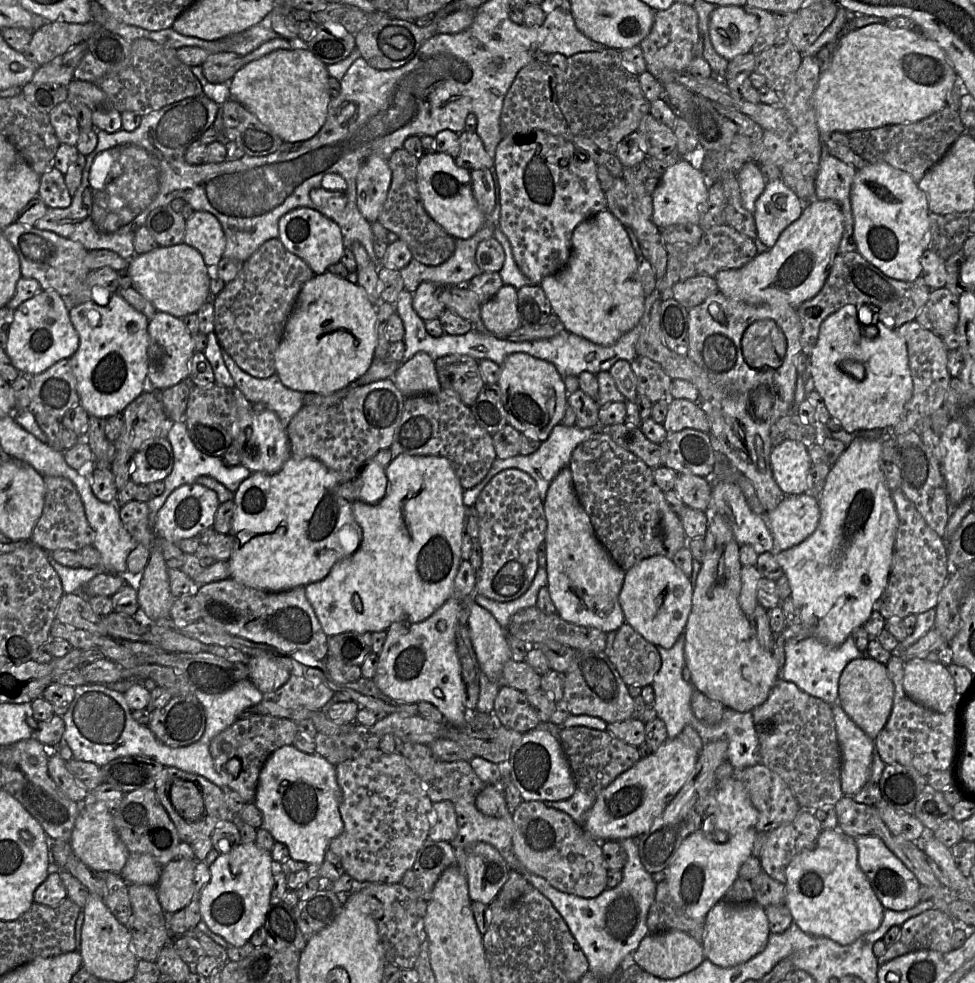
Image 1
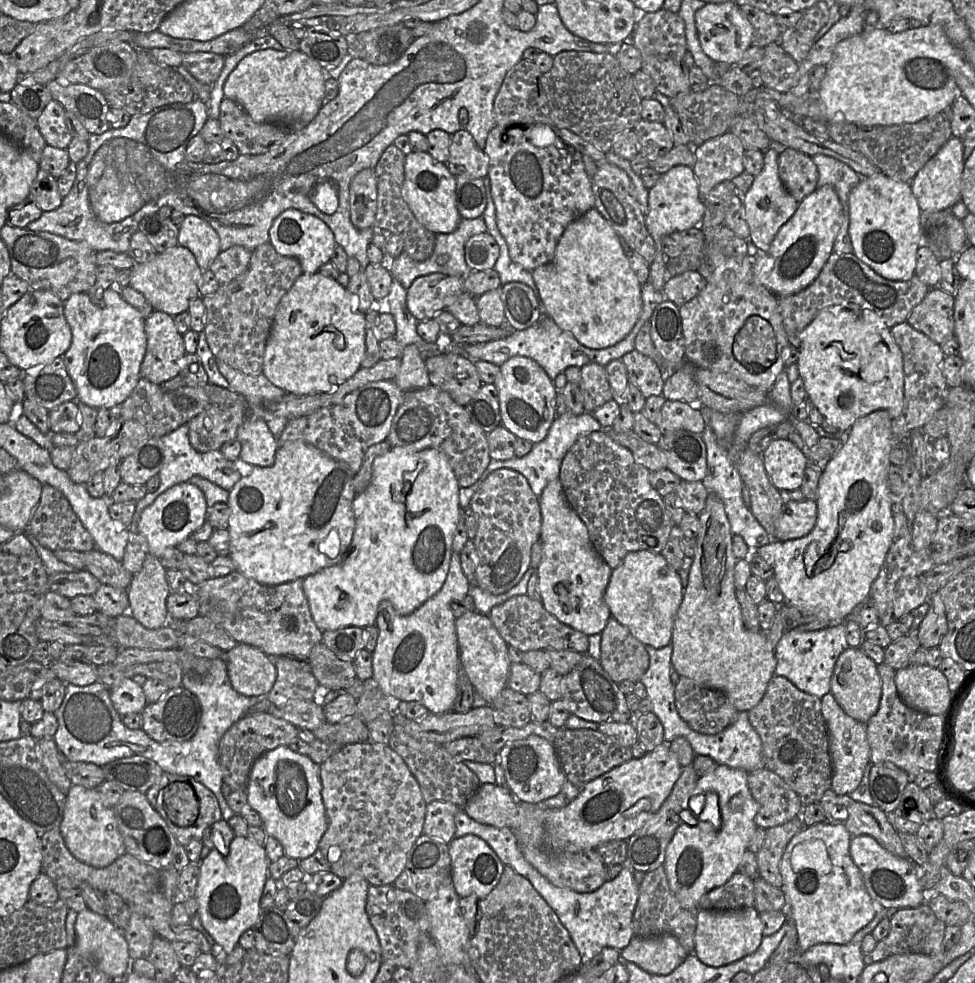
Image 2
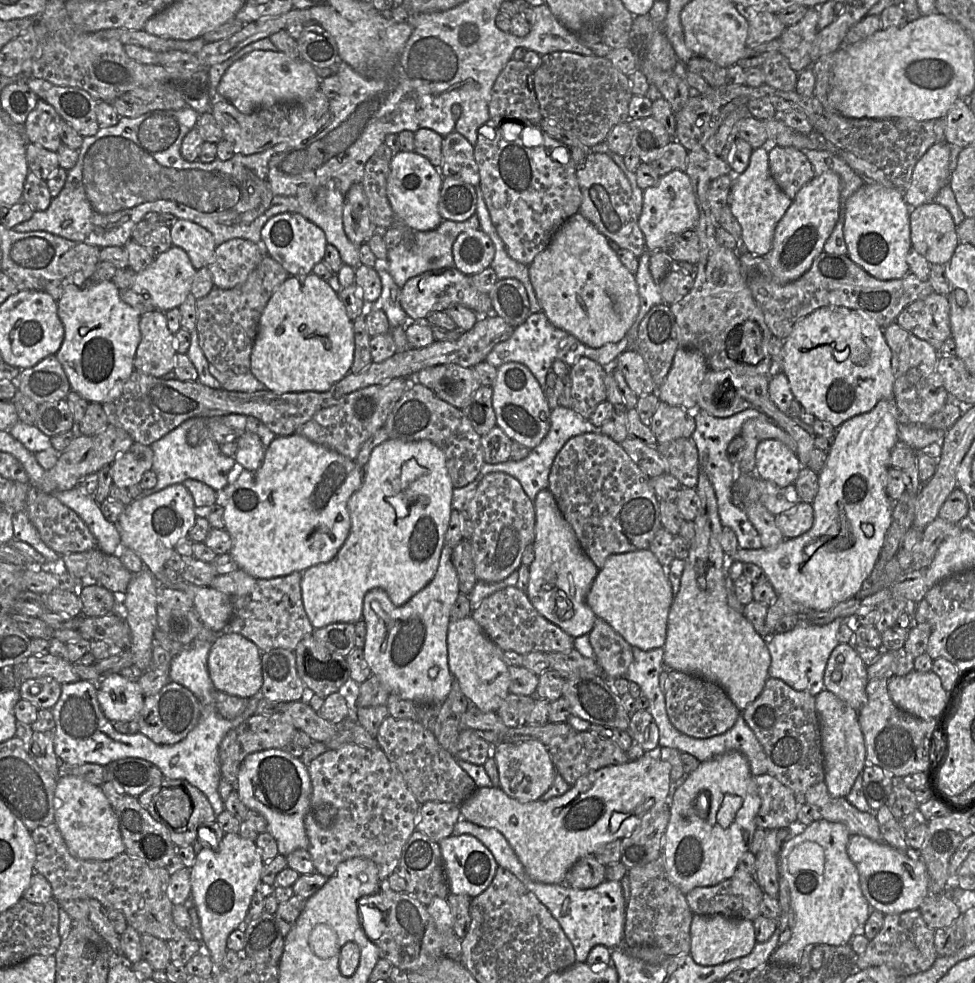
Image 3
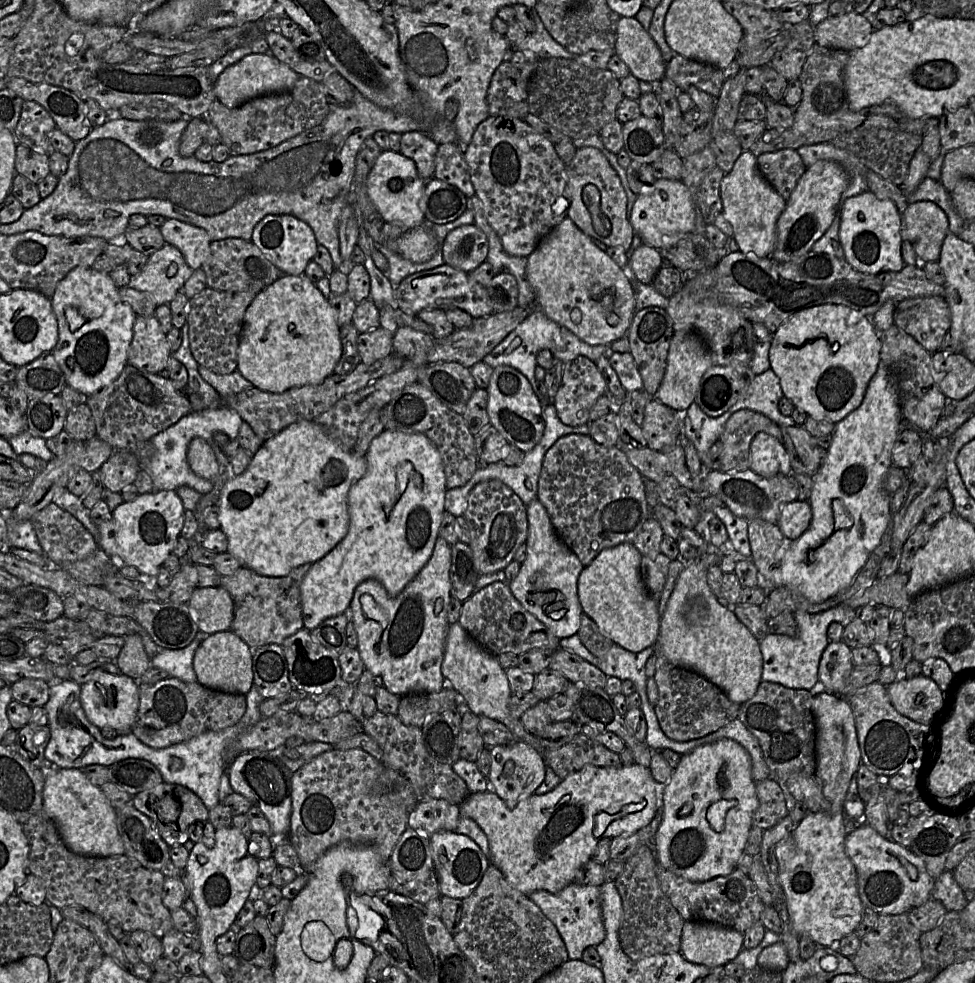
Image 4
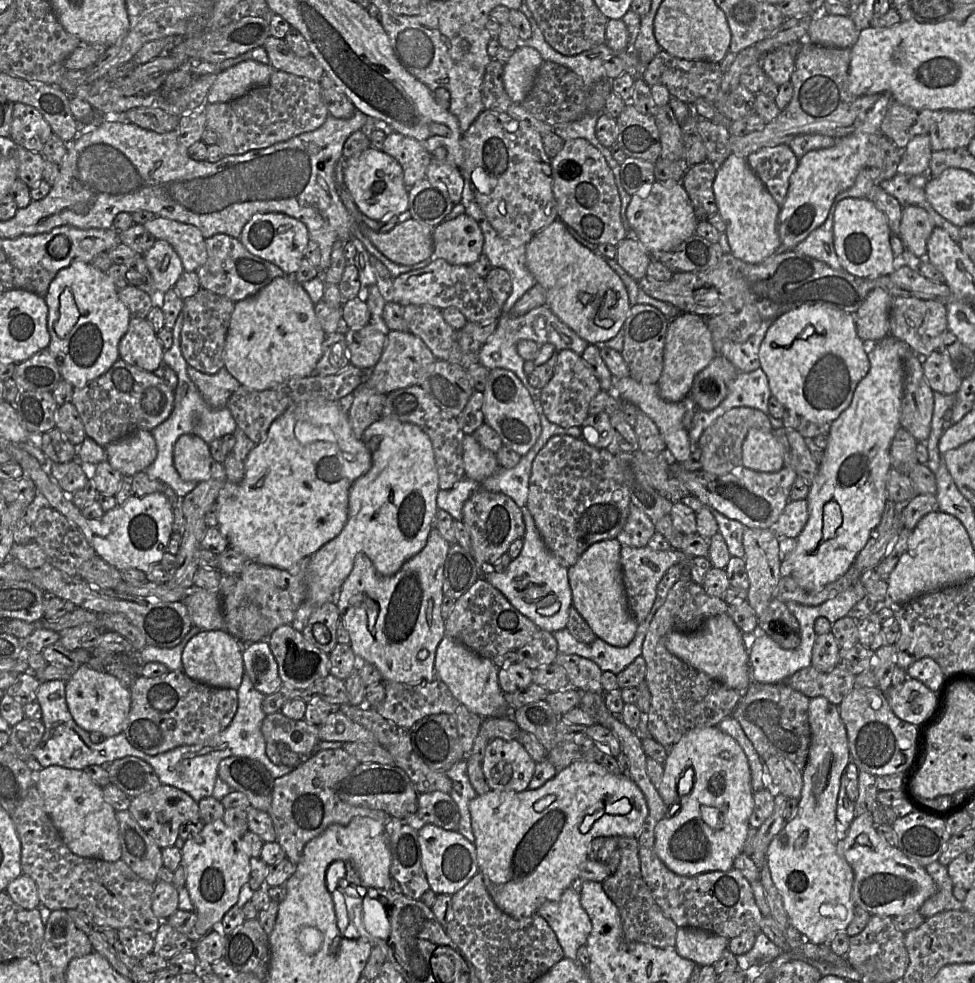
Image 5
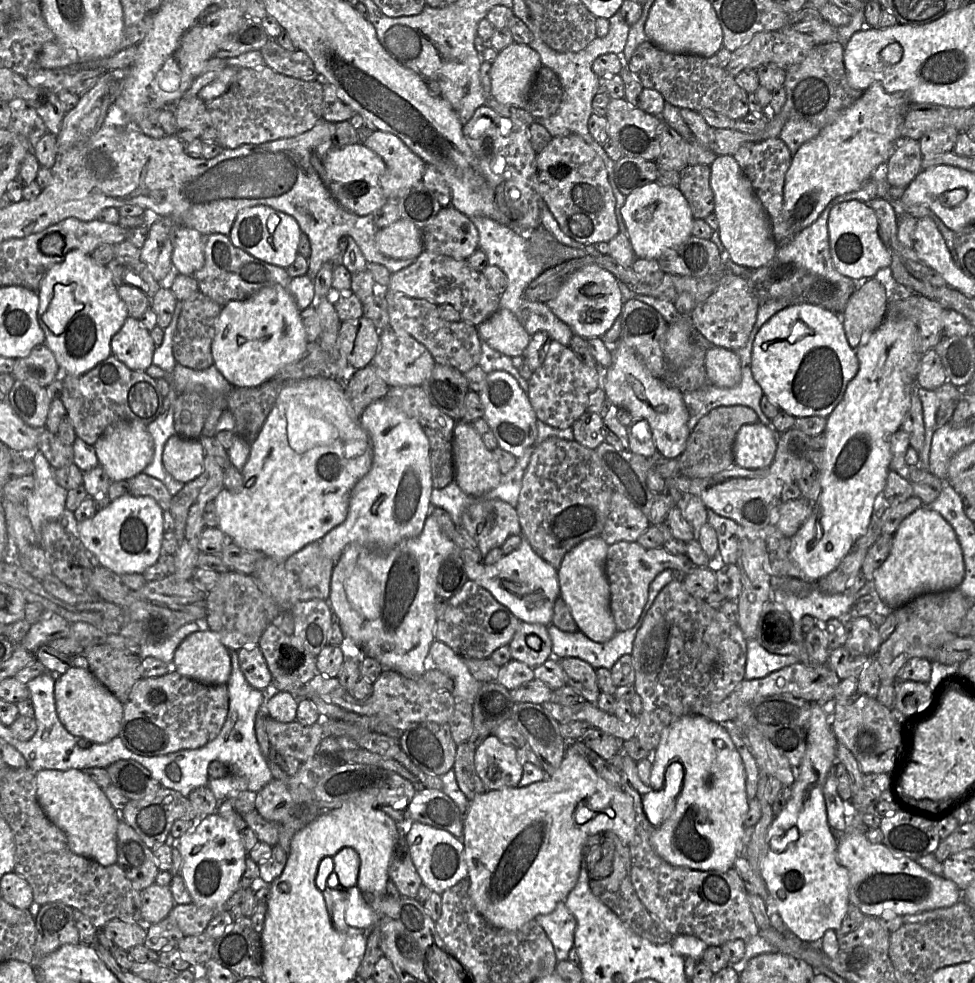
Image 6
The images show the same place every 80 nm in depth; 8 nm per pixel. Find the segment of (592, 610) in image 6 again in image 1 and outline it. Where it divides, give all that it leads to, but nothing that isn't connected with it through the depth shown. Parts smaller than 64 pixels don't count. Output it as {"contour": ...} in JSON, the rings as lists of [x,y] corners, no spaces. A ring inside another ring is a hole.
{"contour":[[[652,556],[625,571],[619,594],[625,622],[655,646],[671,648],[683,634],[692,608],[694,585],[670,558]]]}

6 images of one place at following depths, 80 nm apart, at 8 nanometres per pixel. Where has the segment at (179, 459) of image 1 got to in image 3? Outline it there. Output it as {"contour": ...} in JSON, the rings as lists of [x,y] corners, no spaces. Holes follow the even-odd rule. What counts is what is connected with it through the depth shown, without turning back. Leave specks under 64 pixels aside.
{"contour":[[[196,418],[188,419],[174,430],[151,444],[153,450],[153,464],[151,471],[157,475],[157,484],[154,488],[143,490],[139,498],[157,493],[168,486],[182,484],[188,479],[200,481],[212,489],[219,491],[228,486],[227,472],[231,471],[236,464],[234,458],[225,456],[213,439],[205,439],[198,446],[191,446],[187,442],[187,434],[197,422]]]}

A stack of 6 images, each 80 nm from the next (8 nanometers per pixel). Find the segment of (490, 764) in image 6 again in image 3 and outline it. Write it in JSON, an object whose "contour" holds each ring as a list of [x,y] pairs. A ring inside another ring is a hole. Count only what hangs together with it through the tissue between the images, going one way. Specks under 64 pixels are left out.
{"contour":[[[538,741],[521,743],[498,743],[492,747],[491,755],[498,767],[500,788],[511,798],[522,803],[540,800],[552,786],[556,769],[549,749]]]}

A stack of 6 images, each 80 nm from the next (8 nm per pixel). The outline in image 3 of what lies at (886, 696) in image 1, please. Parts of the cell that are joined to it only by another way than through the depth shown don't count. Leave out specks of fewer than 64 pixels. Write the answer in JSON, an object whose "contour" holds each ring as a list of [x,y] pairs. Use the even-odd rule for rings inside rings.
{"contour":[[[839,643],[831,652],[824,672],[824,690],[836,695],[856,711],[867,702],[867,666],[853,644]]]}

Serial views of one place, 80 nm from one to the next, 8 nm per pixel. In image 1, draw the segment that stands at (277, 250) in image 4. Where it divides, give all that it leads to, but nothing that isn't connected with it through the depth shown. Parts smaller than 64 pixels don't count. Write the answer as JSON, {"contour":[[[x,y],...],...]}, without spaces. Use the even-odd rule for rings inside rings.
{"contour":[[[294,209],[280,218],[278,226],[277,239],[289,252],[305,261],[315,275],[324,274],[330,265],[339,263],[346,249],[339,225],[317,210]]]}

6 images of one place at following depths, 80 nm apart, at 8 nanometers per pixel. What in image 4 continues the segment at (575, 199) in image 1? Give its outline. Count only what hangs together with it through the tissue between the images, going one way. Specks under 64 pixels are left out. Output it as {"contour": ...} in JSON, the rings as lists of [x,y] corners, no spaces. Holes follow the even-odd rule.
{"contour":[[[490,115],[477,126],[471,142],[463,147],[475,195],[482,202],[489,224],[508,254],[527,258],[540,241],[567,217],[570,205],[564,196],[567,165],[555,151],[555,144],[522,119]]]}

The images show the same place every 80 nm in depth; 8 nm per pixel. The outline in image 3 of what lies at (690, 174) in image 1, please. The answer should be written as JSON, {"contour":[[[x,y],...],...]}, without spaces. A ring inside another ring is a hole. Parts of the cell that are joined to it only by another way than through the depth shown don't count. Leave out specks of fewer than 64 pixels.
{"contour":[[[673,170],[661,176],[654,186],[644,190],[638,223],[645,237],[646,249],[650,253],[660,251],[660,247],[668,238],[695,229],[698,220],[699,210],[691,180],[685,171]]]}

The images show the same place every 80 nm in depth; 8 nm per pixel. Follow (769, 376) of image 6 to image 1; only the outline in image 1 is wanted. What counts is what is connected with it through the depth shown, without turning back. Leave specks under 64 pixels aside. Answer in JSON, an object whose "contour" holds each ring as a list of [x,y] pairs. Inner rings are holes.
{"contour":[[[843,306],[822,322],[817,342],[810,355],[810,374],[814,389],[821,395],[831,417],[841,424],[842,429],[851,434],[892,428],[898,422],[913,393],[906,341],[898,334],[897,329],[892,329],[880,317],[874,315],[872,310],[865,306]],[[848,359],[864,364],[863,380],[857,381],[842,370],[841,363]]]}

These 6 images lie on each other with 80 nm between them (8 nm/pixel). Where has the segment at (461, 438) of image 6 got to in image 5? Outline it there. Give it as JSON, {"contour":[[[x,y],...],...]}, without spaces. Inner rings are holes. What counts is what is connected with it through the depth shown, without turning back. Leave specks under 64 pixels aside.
{"contour":[[[473,435],[463,436],[462,448],[465,478],[481,482],[499,469],[496,455],[483,448]]]}

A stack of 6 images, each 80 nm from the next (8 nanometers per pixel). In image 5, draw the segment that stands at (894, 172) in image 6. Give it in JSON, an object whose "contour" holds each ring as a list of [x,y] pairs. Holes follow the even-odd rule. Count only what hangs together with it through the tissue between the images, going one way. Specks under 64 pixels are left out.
{"contour":[[[928,134],[914,137],[902,149],[902,157],[898,166],[898,173],[903,175],[920,175],[929,171],[932,155],[930,137]]]}

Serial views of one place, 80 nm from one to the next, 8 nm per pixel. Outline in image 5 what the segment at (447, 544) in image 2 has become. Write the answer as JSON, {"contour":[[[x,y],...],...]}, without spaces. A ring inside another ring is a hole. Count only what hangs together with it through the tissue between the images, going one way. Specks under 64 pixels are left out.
{"contour":[[[382,416],[366,428],[362,440],[371,452],[372,466],[350,488],[348,519],[341,533],[310,557],[307,595],[291,623],[291,626],[300,632],[316,607],[335,602],[342,584],[353,569],[357,554],[366,555],[379,575],[394,575],[408,559],[424,548],[434,526],[434,516],[438,510],[436,498],[440,488],[433,447],[428,435],[415,424]]]}

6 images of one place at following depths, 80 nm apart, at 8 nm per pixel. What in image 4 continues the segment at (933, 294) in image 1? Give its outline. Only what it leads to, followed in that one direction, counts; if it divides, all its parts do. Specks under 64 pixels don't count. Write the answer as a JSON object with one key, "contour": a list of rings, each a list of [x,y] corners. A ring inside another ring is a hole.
{"contour":[[[944,297],[907,298],[895,304],[894,324],[912,336],[928,352],[940,349],[951,328],[950,307]]]}

